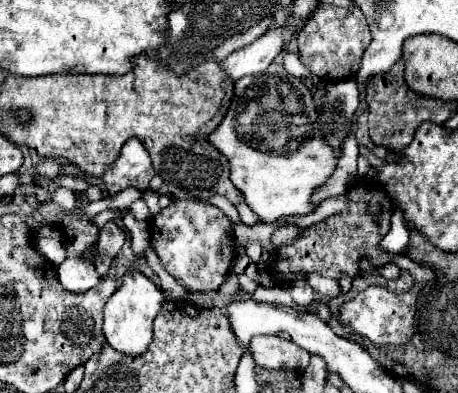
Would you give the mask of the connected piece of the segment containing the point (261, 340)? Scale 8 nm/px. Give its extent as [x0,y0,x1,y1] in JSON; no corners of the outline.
[248,336,310,370]

